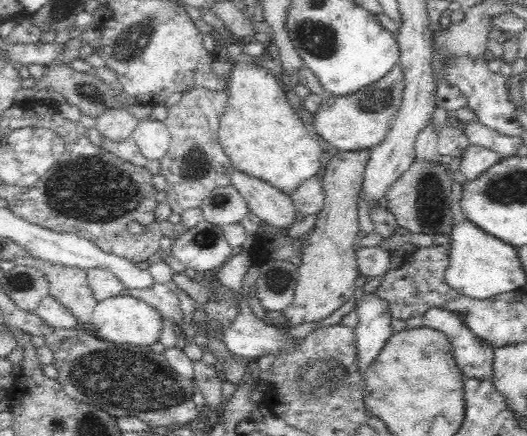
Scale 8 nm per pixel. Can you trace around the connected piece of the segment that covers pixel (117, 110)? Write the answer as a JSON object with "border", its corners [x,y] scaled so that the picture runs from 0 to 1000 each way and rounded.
{"border":[[[205,243],[180,268],[180,291],[197,317],[228,323],[252,305],[264,273],[254,268],[241,250],[228,243]]]}

